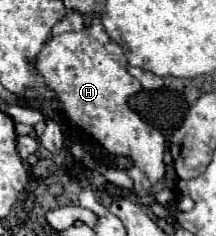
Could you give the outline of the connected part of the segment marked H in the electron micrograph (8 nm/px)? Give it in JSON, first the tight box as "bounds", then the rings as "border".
{"bounds":[36,16,166,184],"border":[[[94,16],[92,22],[82,28],[82,32],[52,36],[36,62],[36,68],[44,76],[46,84],[58,94],[68,120],[92,134],[110,154],[132,158],[134,164],[148,176],[148,180],[156,184],[166,170],[166,138],[160,130],[146,124],[134,110],[128,108],[128,96],[136,94],[142,86],[134,76],[128,74],[126,66],[128,60],[124,50],[110,40],[98,16]]]}

